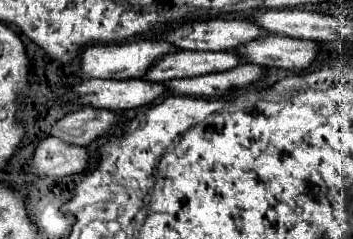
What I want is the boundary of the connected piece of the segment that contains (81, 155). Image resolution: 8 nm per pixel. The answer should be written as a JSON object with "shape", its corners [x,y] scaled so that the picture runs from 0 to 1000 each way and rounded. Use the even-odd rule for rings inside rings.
{"shape":[[[161,573],[122,582],[93,649],[88,715],[105,732],[207,732],[258,690],[258,649],[229,607],[178,607]]]}

